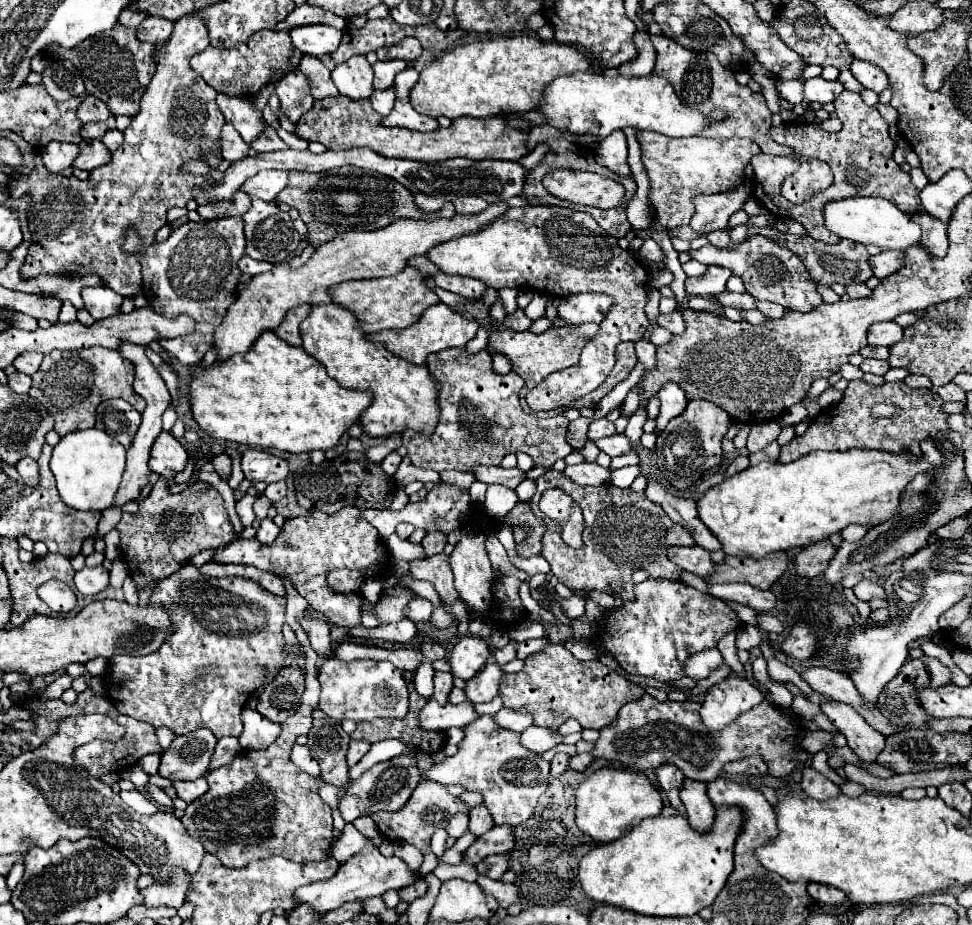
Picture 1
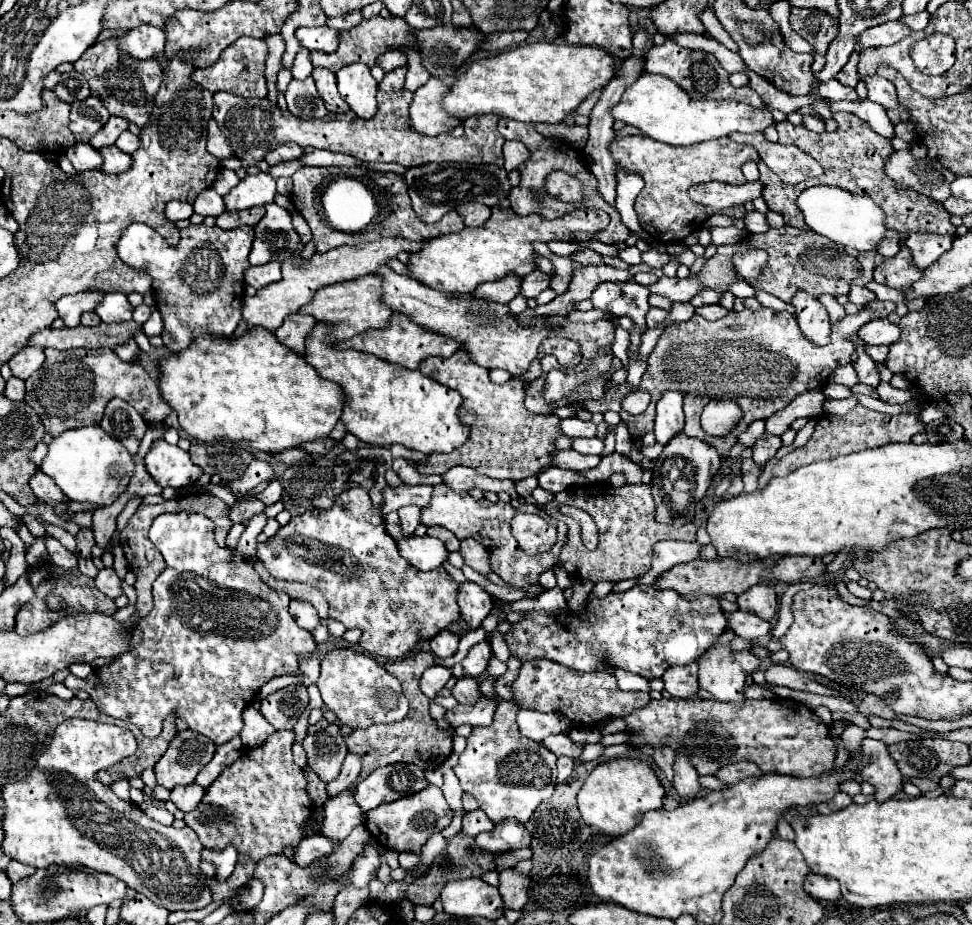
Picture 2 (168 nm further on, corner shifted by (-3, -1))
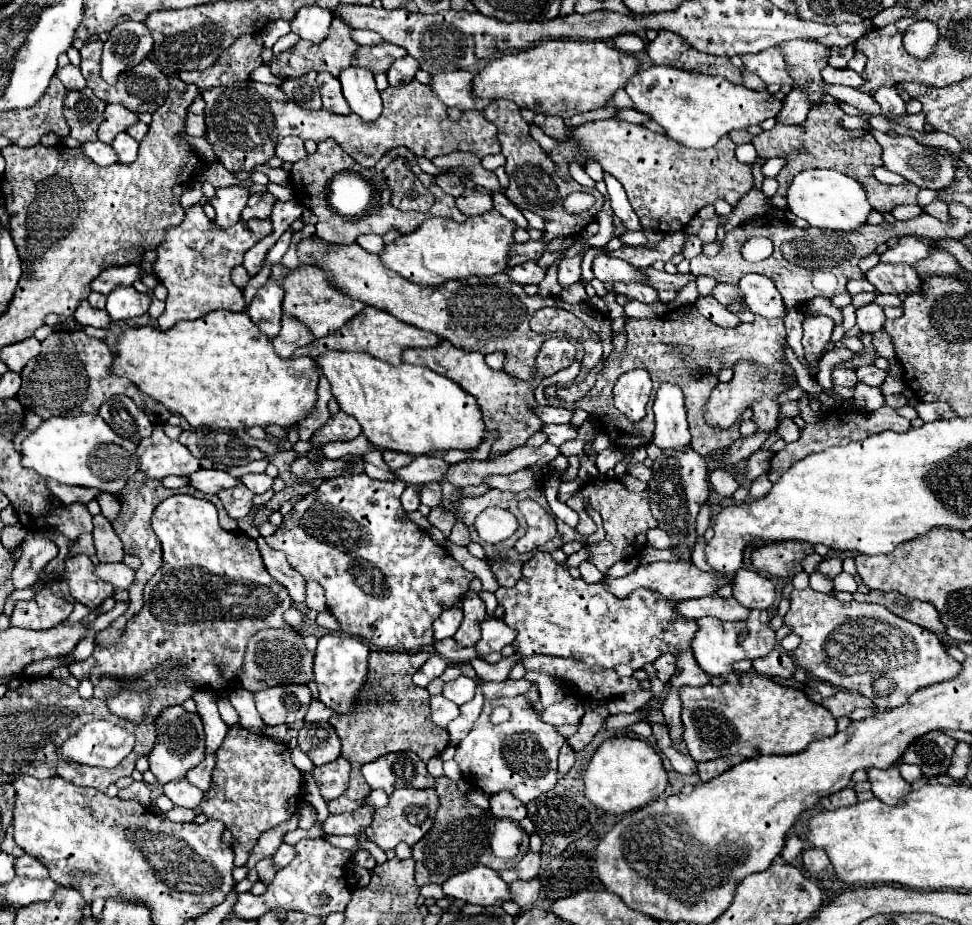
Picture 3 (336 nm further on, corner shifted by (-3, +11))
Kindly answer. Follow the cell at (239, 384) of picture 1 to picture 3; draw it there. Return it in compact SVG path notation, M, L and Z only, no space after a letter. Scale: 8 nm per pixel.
M217 310L199 320L175 324L167 332L151 326L127 330L117 342L117 358L111 372L133 380L133 384L137 384L145 394L165 404L171 412L181 414L193 428L207 426L217 430L247 430L253 426L267 428L269 424L291 428L307 418L317 404L317 364L307 356L277 356L271 340L257 328L257 324L253 324L247 312L233 314Z

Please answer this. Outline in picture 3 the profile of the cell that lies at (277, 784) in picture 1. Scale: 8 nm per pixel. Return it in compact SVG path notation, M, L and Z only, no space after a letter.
M241 726L229 728L217 750L211 788L205 792L199 808L207 818L221 820L233 832L235 866L247 862L247 852L265 830L275 828L295 814L303 776L285 754L289 754L289 748L283 742L265 734L253 734Z

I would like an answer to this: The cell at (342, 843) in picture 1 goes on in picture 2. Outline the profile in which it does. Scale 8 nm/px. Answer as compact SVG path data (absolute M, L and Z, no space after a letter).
M313 834L309 836L307 840L301 842L301 846L297 846L297 854L293 856L293 862L297 866L305 866L305 864L311 864L313 860L321 858L321 856L327 856L331 854L339 844L333 842L333 840L327 840L319 834Z

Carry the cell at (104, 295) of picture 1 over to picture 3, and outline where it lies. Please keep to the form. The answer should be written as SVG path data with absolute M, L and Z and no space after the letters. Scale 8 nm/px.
M133 286L115 288L107 296L107 312L113 320L127 320L127 318L141 316L147 312L149 304L151 304L151 298L137 292Z

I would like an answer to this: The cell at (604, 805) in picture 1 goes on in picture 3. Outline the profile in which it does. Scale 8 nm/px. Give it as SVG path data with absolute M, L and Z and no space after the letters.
M627 736L605 740L593 754L585 770L585 796L587 800L607 814L627 814L657 800L667 788L667 772L659 754L645 742Z

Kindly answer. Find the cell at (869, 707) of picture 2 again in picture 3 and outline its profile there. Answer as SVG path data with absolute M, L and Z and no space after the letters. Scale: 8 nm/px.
M839 690L835 696L825 698L821 702L835 718L839 716L849 716L855 708L875 708L873 702L857 692L849 692L849 690Z

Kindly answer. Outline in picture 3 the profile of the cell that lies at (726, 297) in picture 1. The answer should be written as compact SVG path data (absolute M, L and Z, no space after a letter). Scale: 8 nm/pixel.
M643 268L645 276L649 276L649 286L653 286L655 290L681 290L683 286L687 286L691 274L669 274L669 272L659 272L655 268Z

